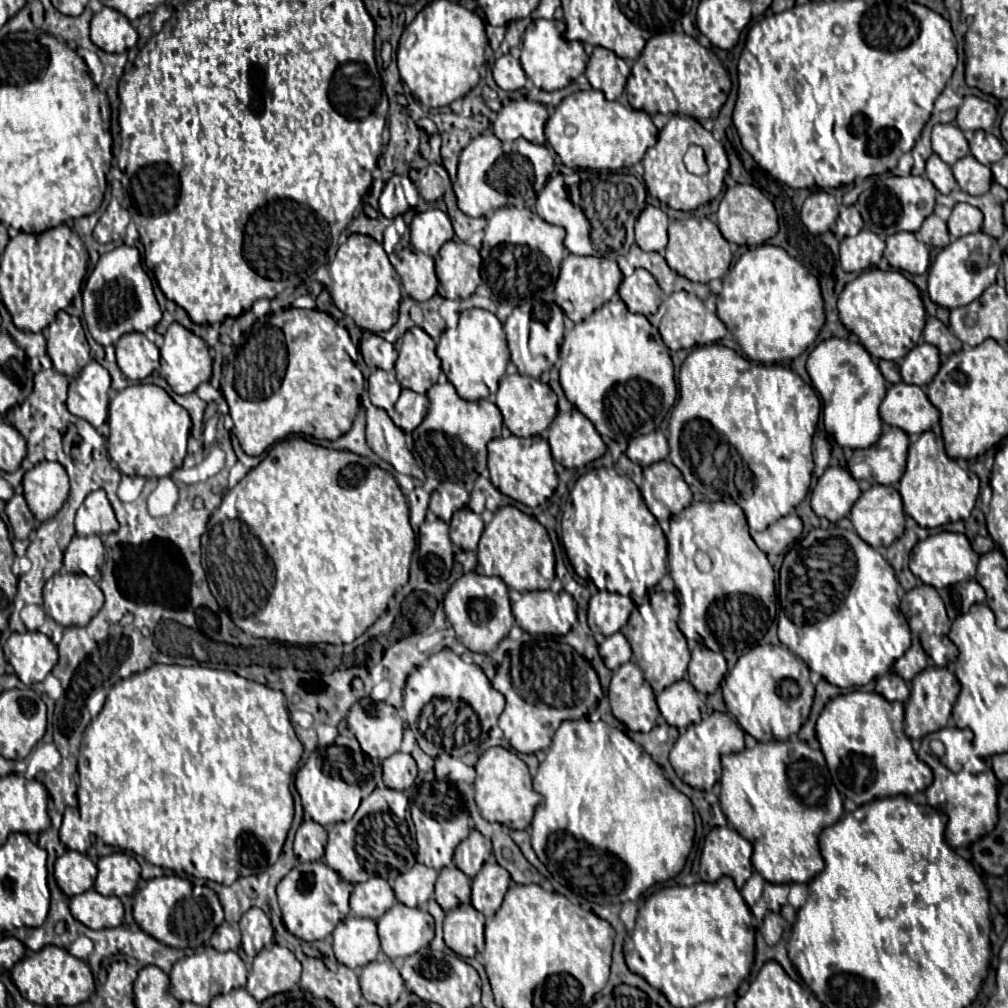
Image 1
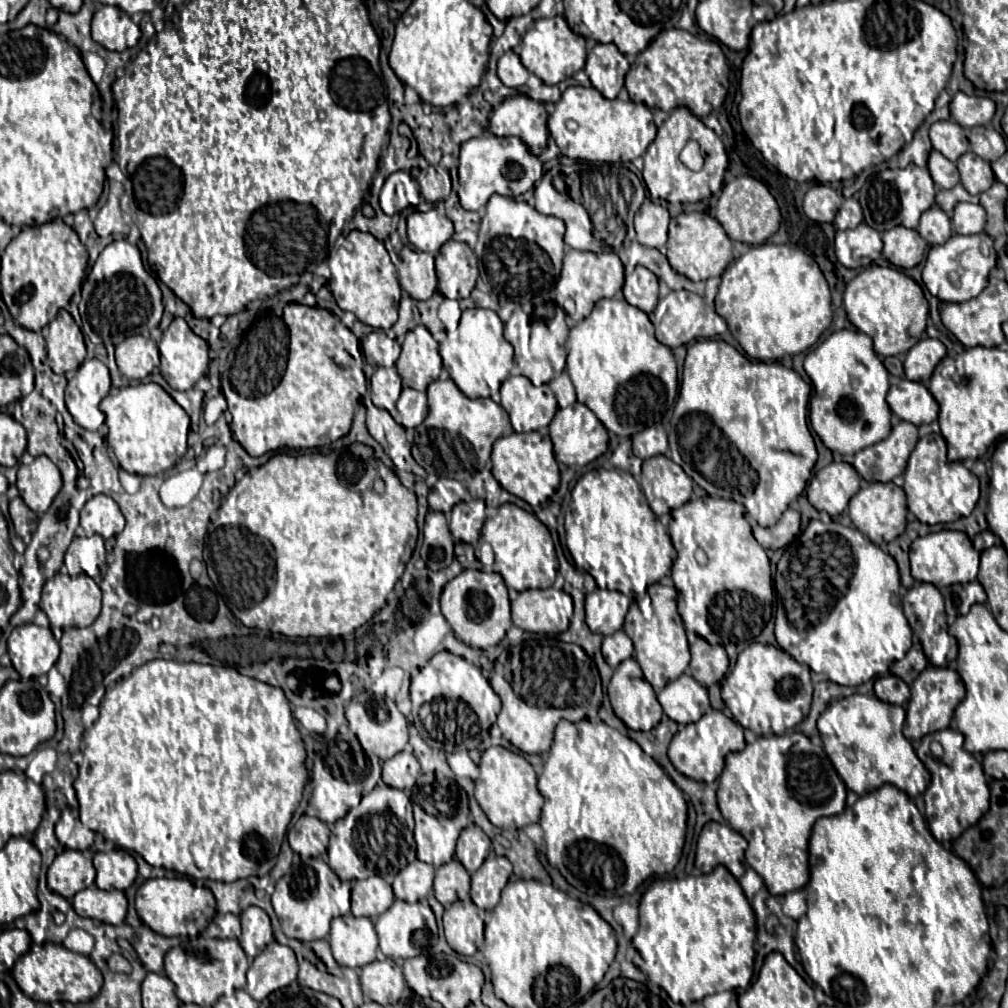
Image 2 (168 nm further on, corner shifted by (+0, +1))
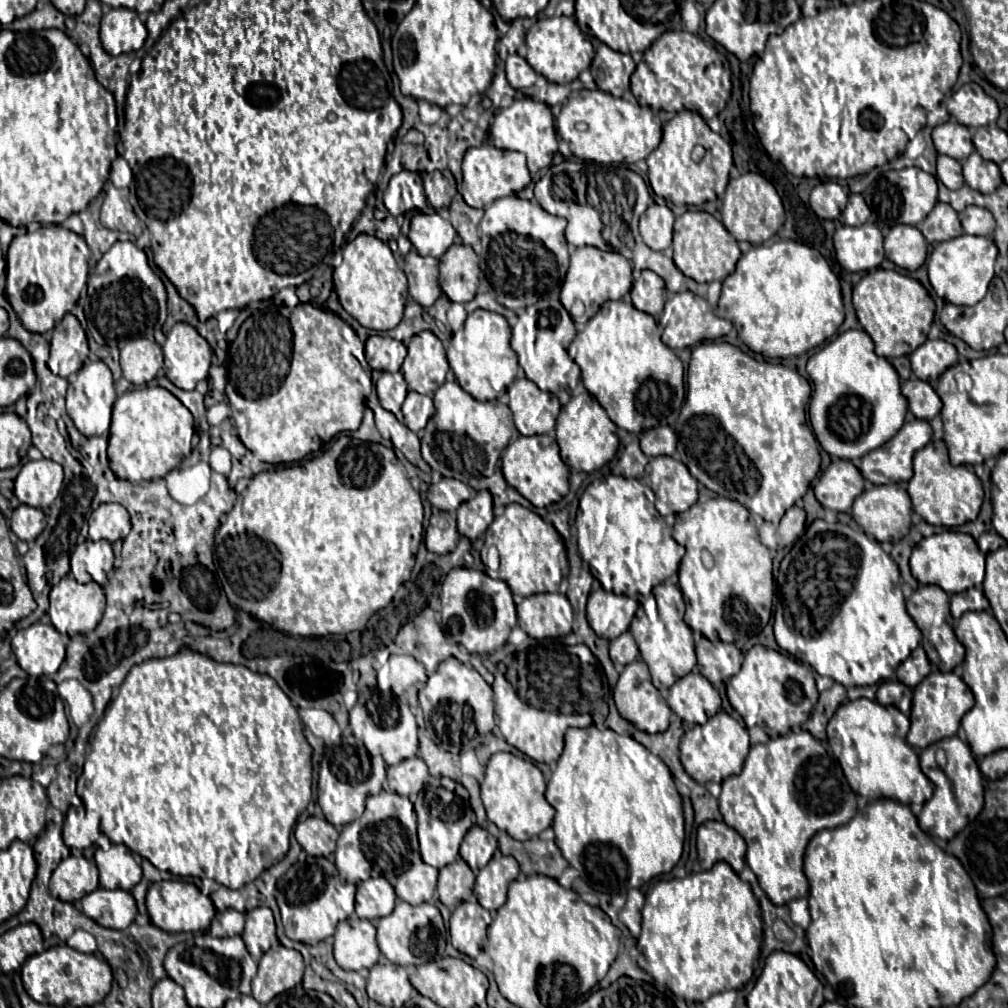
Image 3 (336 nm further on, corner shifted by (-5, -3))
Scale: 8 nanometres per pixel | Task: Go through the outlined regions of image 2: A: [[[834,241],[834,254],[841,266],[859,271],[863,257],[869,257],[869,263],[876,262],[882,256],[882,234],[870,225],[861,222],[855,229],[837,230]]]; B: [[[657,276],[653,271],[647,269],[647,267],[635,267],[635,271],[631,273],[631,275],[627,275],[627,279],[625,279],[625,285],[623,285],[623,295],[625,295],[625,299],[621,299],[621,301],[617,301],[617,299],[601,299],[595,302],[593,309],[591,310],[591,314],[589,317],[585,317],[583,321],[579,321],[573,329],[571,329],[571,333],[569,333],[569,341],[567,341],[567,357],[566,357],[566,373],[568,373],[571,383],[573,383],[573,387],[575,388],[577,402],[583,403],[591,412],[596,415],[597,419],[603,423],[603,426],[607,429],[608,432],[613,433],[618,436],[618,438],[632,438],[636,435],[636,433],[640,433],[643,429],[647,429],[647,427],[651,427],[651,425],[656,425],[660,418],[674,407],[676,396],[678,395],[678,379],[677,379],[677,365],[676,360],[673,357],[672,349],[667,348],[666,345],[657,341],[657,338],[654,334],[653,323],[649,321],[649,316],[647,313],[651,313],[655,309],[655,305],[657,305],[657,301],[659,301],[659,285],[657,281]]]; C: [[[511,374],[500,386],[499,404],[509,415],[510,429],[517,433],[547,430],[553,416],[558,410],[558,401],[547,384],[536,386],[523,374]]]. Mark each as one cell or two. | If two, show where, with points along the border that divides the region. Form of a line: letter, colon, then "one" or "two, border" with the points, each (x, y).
A: one
B: two, border (624, 299), (636, 308), (640, 308), (646, 314)
C: one

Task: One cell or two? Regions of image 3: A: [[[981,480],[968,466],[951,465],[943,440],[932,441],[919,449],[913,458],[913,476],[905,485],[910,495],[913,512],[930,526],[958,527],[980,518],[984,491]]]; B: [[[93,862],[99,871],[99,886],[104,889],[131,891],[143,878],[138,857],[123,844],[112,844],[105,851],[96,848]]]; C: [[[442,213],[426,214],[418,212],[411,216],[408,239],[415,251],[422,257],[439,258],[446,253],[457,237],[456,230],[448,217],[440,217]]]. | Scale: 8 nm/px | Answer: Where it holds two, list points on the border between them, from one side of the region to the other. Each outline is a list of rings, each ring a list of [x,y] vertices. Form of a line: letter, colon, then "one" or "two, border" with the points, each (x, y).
A: one
B: one
C: one

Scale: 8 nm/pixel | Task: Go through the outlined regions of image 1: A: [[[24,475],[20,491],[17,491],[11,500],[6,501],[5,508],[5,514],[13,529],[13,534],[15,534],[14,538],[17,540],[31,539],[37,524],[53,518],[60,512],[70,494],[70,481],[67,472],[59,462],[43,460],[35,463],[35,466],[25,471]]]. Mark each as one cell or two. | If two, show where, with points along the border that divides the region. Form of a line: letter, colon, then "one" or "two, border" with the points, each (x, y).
A: two, border (20, 490), (28, 509), (37, 523)

